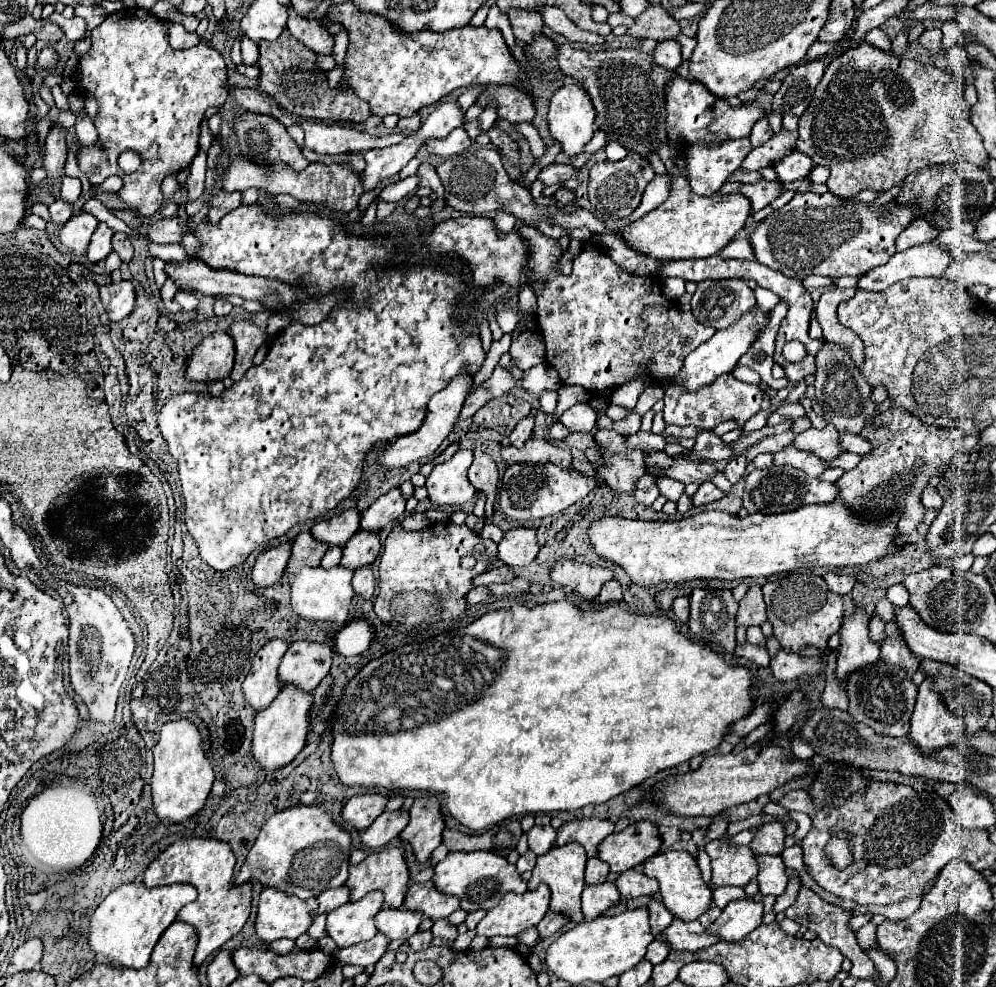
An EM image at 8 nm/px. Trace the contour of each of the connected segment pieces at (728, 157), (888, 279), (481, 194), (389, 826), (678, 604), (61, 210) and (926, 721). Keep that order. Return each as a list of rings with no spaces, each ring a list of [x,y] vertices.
[[[749,137],[727,139],[719,145],[687,145],[683,149],[685,171],[689,175],[689,185],[693,193],[711,197],[719,191],[725,179],[741,167],[743,159],[751,151]]]
[[[935,241],[909,247],[901,253],[895,253],[887,265],[871,269],[871,273],[859,277],[859,289],[883,291],[907,277],[941,277],[953,257],[953,251],[939,247]]]
[[[475,147],[475,149],[467,149],[455,157],[449,157],[447,161],[443,161],[437,167],[437,173],[441,177],[441,183],[445,187],[445,201],[447,205],[451,205],[453,209],[461,211],[461,213],[469,213],[469,215],[489,215],[495,211],[507,211],[513,213],[517,219],[527,221],[529,225],[535,225],[535,221],[539,221],[539,217],[543,217],[543,213],[551,213],[555,223],[561,227],[587,227],[593,233],[601,235],[607,231],[607,227],[587,209],[577,209],[575,213],[565,213],[565,209],[561,207],[543,207],[537,205],[531,197],[531,193],[521,187],[517,181],[511,181],[505,173],[505,167],[501,165],[501,157],[495,149],[489,147]]]
[[[385,811],[381,813],[371,827],[367,827],[363,833],[361,833],[361,839],[363,839],[363,845],[371,851],[375,849],[381,849],[383,845],[387,845],[391,839],[395,839],[409,823],[409,813],[405,811]]]
[[[677,597],[673,601],[673,611],[675,611],[677,619],[685,623],[689,619],[689,597]]]
[[[55,199],[49,205],[49,213],[51,213],[51,221],[55,225],[65,225],[69,221],[69,217],[73,215],[73,207],[71,207],[71,203],[67,203],[63,199]]]
[[[925,679],[919,685],[919,695],[915,711],[911,717],[909,737],[923,753],[943,749],[955,743],[965,729],[965,719],[955,715],[943,701],[943,697],[933,691],[933,681]]]

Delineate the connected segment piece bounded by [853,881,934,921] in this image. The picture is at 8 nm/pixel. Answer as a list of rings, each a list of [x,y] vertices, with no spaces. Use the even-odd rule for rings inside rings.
[[[930,882],[925,890],[925,893],[921,897],[917,897],[917,899],[913,899],[913,901],[903,901],[903,903],[895,903],[895,905],[881,905],[881,907],[857,907],[855,911],[853,911],[853,915],[859,915],[859,913],[879,913],[879,915],[885,915],[885,919],[887,921],[903,921],[903,919],[907,919],[909,915],[913,915],[917,909],[919,909],[919,903],[922,901],[922,897],[924,897],[934,882]]]

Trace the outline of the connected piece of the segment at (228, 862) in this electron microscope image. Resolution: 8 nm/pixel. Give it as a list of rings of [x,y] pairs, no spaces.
[[[189,837],[169,845],[145,871],[143,883],[147,887],[173,885],[173,883],[191,883],[197,887],[199,897],[193,903],[185,905],[177,917],[193,925],[199,935],[193,959],[195,965],[201,965],[207,955],[219,951],[225,941],[229,941],[233,935],[241,931],[241,927],[249,917],[253,885],[251,883],[235,885],[233,867],[235,867],[235,853],[229,843],[215,837]]]

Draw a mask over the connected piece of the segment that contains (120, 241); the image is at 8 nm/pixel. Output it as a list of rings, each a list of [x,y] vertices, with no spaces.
[[[115,233],[113,235],[113,251],[121,257],[123,263],[129,263],[131,261],[131,257],[133,257],[133,245],[127,239],[125,233]]]

